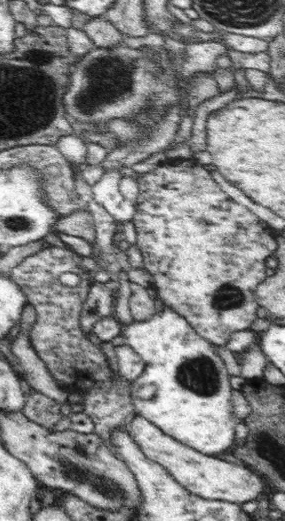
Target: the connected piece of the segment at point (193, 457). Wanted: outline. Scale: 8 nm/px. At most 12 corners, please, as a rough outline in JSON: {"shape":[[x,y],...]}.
{"shape":[[141,416],[127,431],[194,496],[242,505],[264,493],[250,469],[182,445]]}

